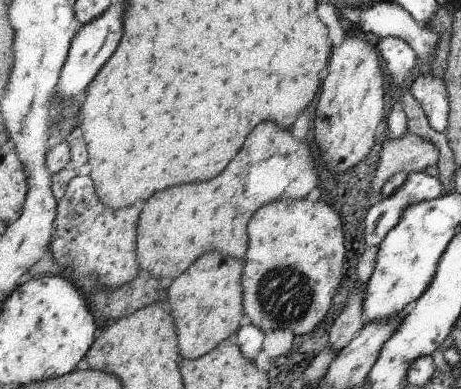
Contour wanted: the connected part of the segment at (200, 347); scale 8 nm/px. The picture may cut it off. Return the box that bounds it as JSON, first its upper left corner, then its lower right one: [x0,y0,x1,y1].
[168,252,245,360]

